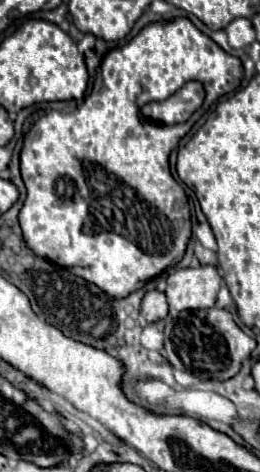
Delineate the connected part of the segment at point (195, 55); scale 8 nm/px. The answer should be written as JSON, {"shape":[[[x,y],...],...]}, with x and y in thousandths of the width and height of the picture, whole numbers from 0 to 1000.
{"shape":[[[719,36],[642,49],[581,49],[550,57],[512,87],[423,106],[385,136],[350,201],[319,222],[273,239],[185,235],[96,286],[81,375],[104,396],[104,422],[73,447],[73,477],[104,523],[135,540],[373,604],[442,633],[504,625],[642,566],[681,561],[712,540],[735,472],[719,413],[650,362],[650,328],[735,265],[550,261],[538,231],[581,214],[635,214],[719,172],[773,172],[788,180],[796,214],[819,218],[842,206],[896,197],[919,184],[927,163],[927,129],[865,112]]]}

